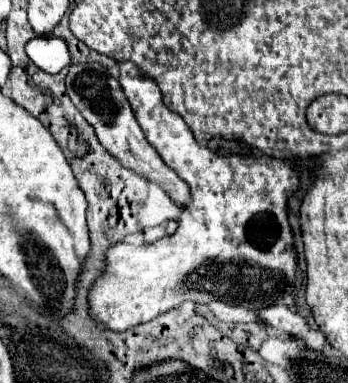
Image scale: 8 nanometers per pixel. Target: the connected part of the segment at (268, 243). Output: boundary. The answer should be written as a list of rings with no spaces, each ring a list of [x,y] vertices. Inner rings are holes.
[[[125,61],[125,63],[119,63],[119,83],[129,99],[129,103],[133,105],[133,111],[137,113],[137,119],[141,123],[141,129],[145,131],[149,143],[157,149],[157,153],[161,155],[161,159],[165,161],[167,167],[171,167],[173,171],[177,171],[177,175],[189,185],[189,191],[191,191],[191,203],[183,209],[181,213],[181,219],[179,219],[179,227],[173,235],[169,237],[163,237],[151,245],[127,245],[127,243],[115,243],[107,249],[105,253],[105,267],[103,271],[99,273],[99,277],[93,281],[91,289],[89,289],[89,317],[95,321],[95,323],[101,323],[105,325],[107,329],[111,331],[127,331],[139,323],[147,323],[155,317],[159,317],[161,313],[181,305],[183,301],[191,301],[195,305],[207,305],[209,301],[223,301],[227,305],[239,305],[239,307],[245,307],[245,309],[251,309],[255,311],[257,307],[271,307],[273,303],[289,303],[293,299],[293,293],[295,293],[295,267],[297,267],[297,259],[295,259],[295,247],[293,247],[293,231],[291,231],[291,225],[289,225],[289,217],[287,217],[287,201],[291,199],[291,195],[297,193],[299,189],[299,173],[295,171],[295,165],[293,161],[283,161],[283,159],[273,159],[273,157],[239,157],[239,155],[217,155],[213,153],[208,147],[203,147],[195,141],[193,133],[189,131],[187,123],[181,119],[181,115],[173,113],[171,109],[167,109],[163,105],[163,99],[161,99],[161,91],[157,87],[157,83],[149,77],[149,75],[143,75],[139,71],[139,67],[135,67],[131,61]]]

